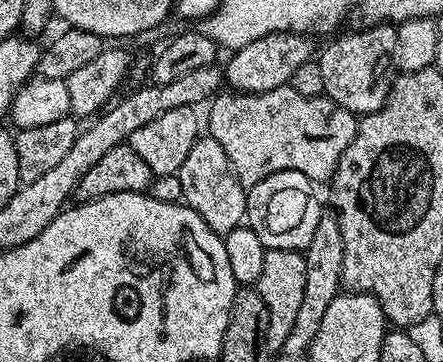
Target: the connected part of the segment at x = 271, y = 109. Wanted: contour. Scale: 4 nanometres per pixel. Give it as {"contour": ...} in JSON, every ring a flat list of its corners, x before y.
{"contour":[[290,84,264,93,223,91,210,102,209,108,211,110,208,111,207,117,205,113,206,128,207,125,211,128,208,129,209,136,221,143,225,155,229,155,235,178,245,187,261,183,261,179,277,171,301,171,301,175,305,175,310,181,330,182,345,147,353,143,355,132,359,129,356,114,338,105,331,97,306,97,293,91]]}

